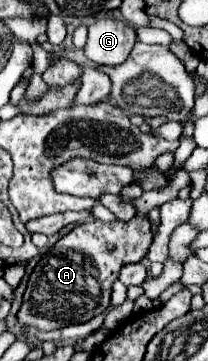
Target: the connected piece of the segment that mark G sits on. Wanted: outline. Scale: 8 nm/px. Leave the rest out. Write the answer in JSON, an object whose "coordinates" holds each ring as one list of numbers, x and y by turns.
{"coordinates":[[102,18,88,28,84,54,100,66,118,66,136,44,136,30,120,20]]}

